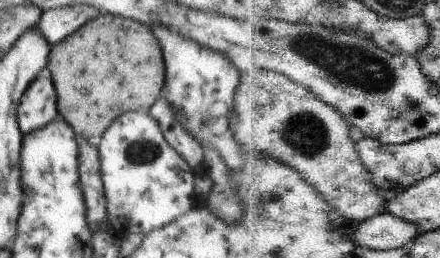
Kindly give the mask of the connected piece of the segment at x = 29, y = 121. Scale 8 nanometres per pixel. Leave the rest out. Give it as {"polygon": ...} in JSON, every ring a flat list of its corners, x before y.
{"polygon":[[36,79,22,95,18,107,18,125,22,135,30,135,36,129,52,123,58,115,56,109,56,91,50,79]]}

